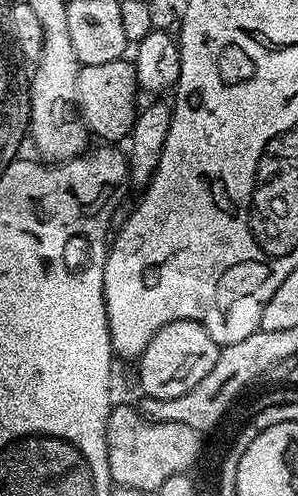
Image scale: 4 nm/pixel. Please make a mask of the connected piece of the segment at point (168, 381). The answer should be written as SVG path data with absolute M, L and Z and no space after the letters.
M173 321L160 327L160 331L152 335L152 343L144 347L142 356L136 361L143 394L152 399L176 399L192 391L192 387L216 367L219 348L199 321Z

